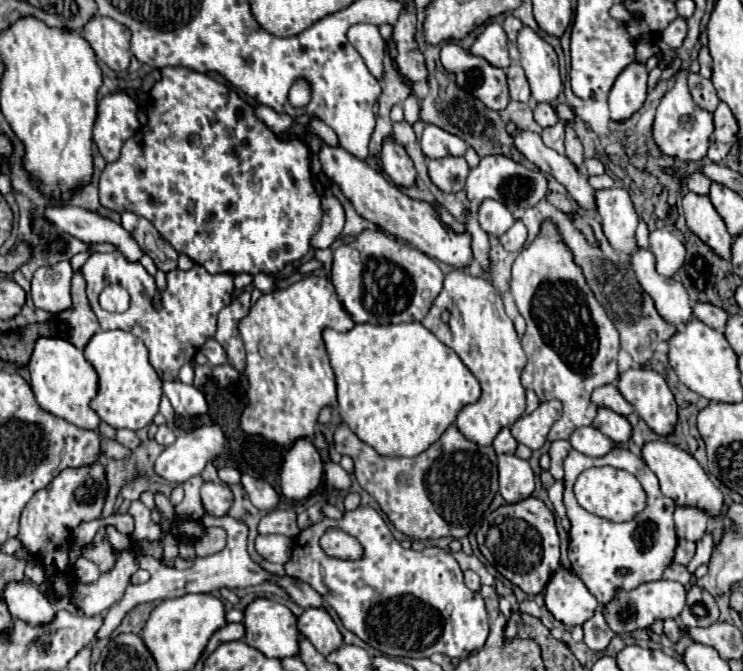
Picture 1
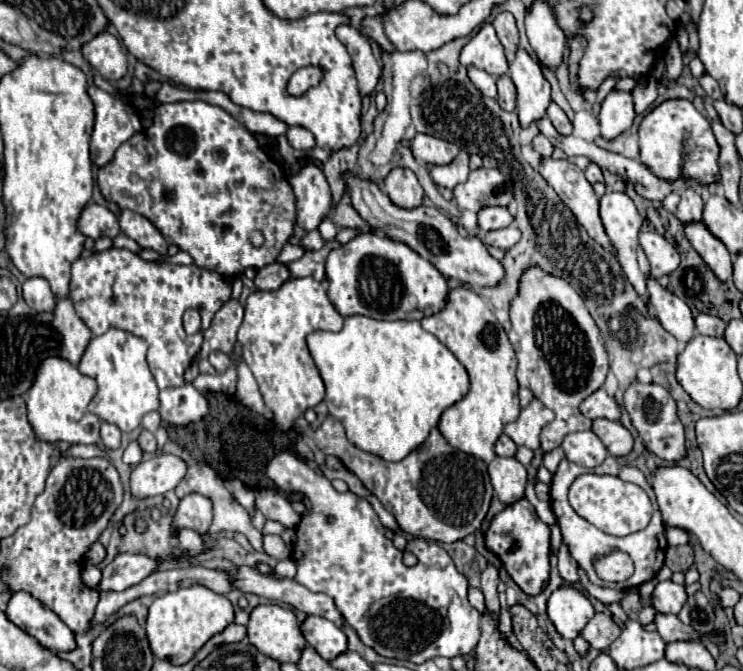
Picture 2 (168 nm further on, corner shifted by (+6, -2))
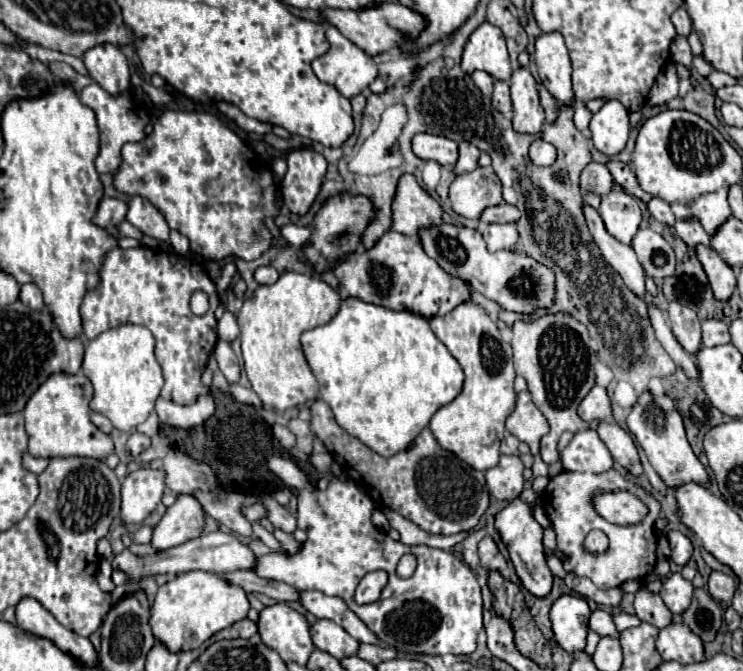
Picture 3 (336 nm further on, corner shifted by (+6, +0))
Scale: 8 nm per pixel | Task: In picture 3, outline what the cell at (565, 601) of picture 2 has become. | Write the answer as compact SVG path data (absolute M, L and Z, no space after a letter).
M562 595L552 605L550 609L552 631L554 631L558 645L564 651L576 653L586 647L588 619L590 619L590 607L584 597Z

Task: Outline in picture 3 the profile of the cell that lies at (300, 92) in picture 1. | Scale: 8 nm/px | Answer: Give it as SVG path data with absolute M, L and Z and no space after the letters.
M326 25L326 39L330 43L330 49L312 61L312 71L314 75L322 81L322 83L328 83L328 85L334 85L340 95L344 95L346 99L366 91L366 87L378 77L378 69L372 61L370 55L366 55L362 49L358 49L350 39L346 39L336 27L332 25Z

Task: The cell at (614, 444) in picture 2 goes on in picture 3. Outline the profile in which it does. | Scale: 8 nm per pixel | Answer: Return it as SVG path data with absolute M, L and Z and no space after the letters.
M600 423L596 431L598 431L600 439L604 441L604 445L608 447L608 451L612 453L616 463L626 467L634 477L644 473L636 445L622 427L618 427L616 423Z

